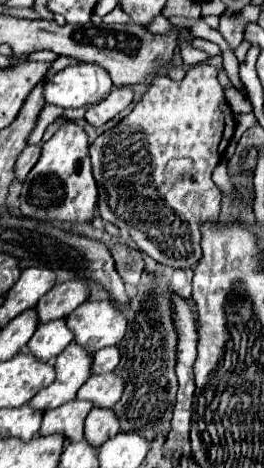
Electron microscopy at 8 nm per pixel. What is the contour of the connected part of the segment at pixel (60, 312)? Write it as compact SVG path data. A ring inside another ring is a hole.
M67 281L61 285L55 285L49 293L45 293L35 311L39 323L49 323L55 319L67 317L71 311L75 311L81 303L87 301L87 285L83 281Z

